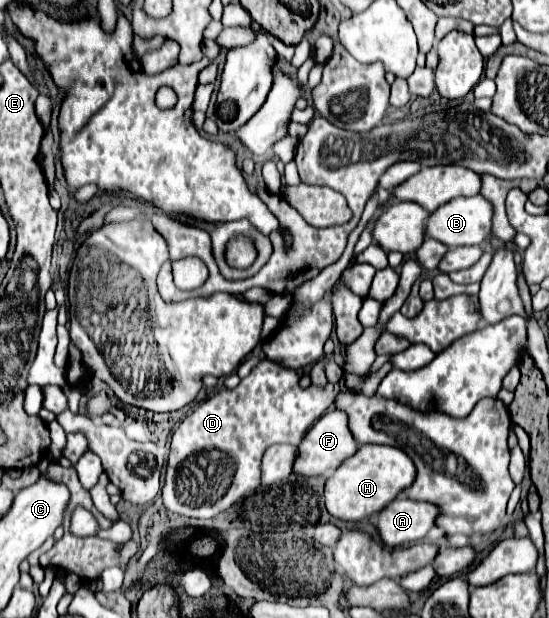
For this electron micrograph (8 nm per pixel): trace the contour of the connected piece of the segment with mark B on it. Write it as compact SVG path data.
M481 195L475 197L457 197L449 203L437 207L425 221L425 233L437 241L441 241L447 247L459 247L459 245L479 245L487 235L491 233L491 213L493 209Z

